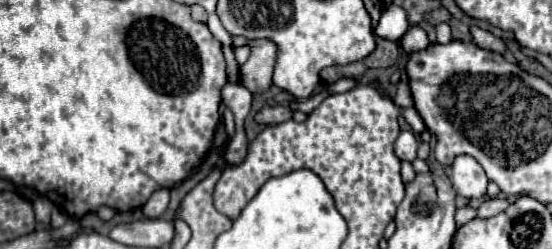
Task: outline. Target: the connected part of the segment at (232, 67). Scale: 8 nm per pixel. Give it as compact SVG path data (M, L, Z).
M227 47L223 51L225 51L225 59L227 59L227 79L229 79L229 83L239 83L239 63L233 55L233 49Z

